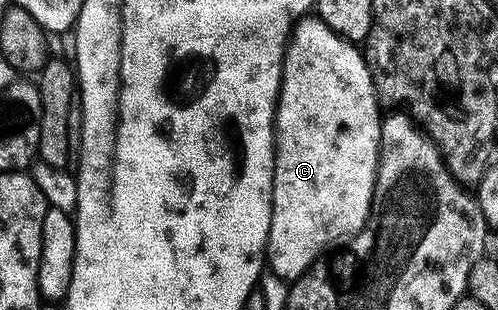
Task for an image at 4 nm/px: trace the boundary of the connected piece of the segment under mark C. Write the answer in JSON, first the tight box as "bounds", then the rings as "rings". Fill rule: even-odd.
{"bounds":[266,16,382,280],"rings":[[[319,16],[301,18],[292,27],[288,45],[284,47],[280,95],[276,98],[276,159],[266,247],[266,266],[271,273],[285,280],[298,279],[317,265],[316,257],[331,242],[354,236],[364,227],[372,207],[376,166],[380,162],[381,121],[382,110],[361,47],[335,34]]]}

